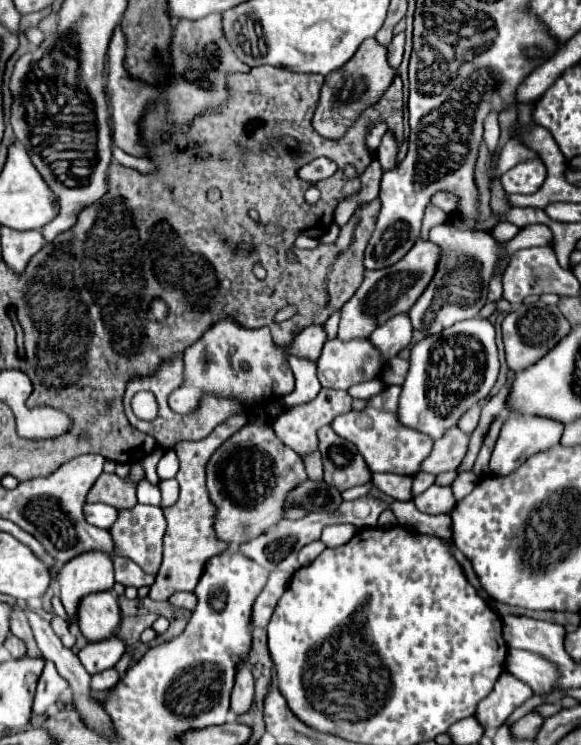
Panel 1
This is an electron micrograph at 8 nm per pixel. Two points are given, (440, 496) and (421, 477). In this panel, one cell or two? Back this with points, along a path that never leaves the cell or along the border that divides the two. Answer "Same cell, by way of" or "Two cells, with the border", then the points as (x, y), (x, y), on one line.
Two cells, with the border (412, 498), (421, 495), (422, 493), (424, 493), (424, 491), (426, 491), (426, 489), (428, 489), (428, 487), (431, 487), (435, 484)

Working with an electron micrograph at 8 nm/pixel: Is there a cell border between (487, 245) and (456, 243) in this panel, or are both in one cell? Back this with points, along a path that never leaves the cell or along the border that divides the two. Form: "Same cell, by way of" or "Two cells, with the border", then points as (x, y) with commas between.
Same cell, by way of (471, 247)

